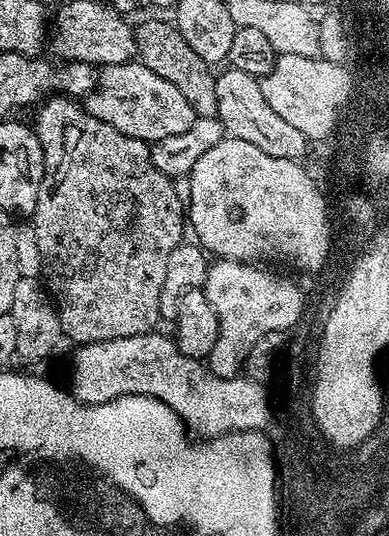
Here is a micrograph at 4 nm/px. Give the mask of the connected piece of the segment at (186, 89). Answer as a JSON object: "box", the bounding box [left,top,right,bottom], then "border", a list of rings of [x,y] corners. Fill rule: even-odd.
{"box":[135,20,217,117],"border":[[[156,20],[144,21],[135,27],[136,50],[139,63],[144,64],[154,74],[166,79],[174,85],[190,103],[197,117],[217,117],[217,86],[213,67],[199,57],[190,44],[186,42],[173,21]]]}

